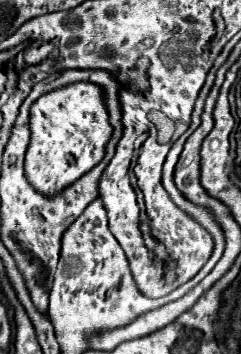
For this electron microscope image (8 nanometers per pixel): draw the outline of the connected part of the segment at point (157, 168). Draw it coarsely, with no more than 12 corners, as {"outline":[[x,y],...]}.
{"outline":[[170,144],[140,152],[138,186],[152,236],[178,262],[178,284],[212,254],[212,238],[160,184]]}

